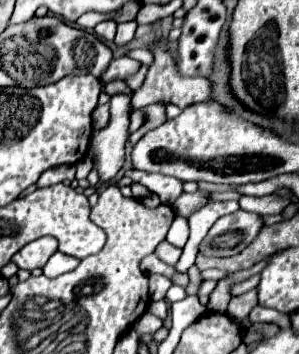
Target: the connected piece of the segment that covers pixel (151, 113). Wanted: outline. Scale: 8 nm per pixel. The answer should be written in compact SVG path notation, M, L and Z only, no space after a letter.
M149 105L149 107L143 107L141 109L145 113L145 123L129 137L131 143L137 143L137 139L141 139L141 133L147 133L149 129L147 127L159 127L163 121L165 121L165 107L161 105Z

